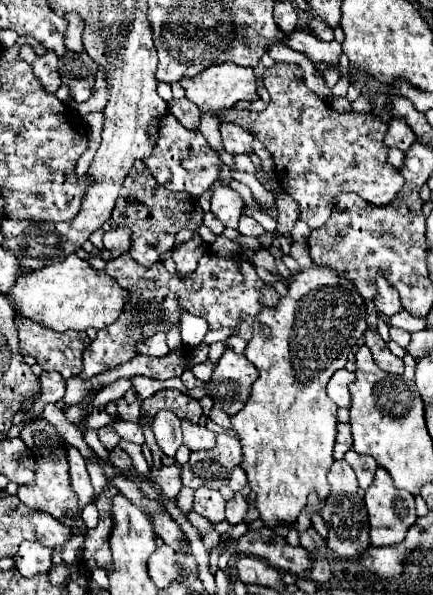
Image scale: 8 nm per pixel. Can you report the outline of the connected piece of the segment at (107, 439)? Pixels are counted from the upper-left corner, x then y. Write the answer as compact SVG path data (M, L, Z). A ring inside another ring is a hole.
M107 424L107 426L99 428L99 430L97 430L97 434L99 434L101 444L103 444L107 450L115 450L115 448L117 448L117 444L119 444L119 440L121 440L121 438L115 434L113 424Z

